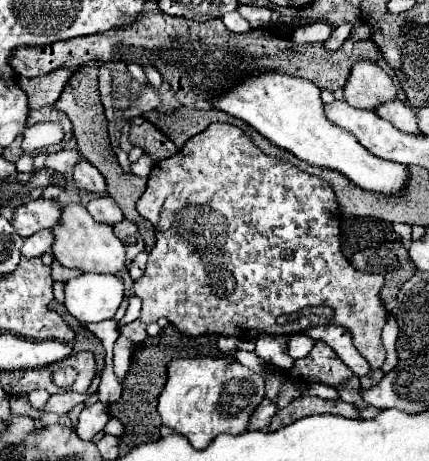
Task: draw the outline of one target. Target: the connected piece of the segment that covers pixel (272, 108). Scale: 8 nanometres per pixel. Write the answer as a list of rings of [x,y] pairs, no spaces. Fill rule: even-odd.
[[[267,69],[265,73],[253,73],[253,77],[243,77],[237,85],[233,85],[233,89],[227,89],[225,93],[219,93],[211,99],[215,101],[217,109],[223,109],[233,117],[243,119],[271,143],[287,149],[297,159],[309,165],[335,169],[365,191],[397,195],[407,183],[405,165],[371,155],[349,131],[335,127],[331,121],[327,121],[323,113],[323,101],[319,97],[319,87],[311,81]]]

